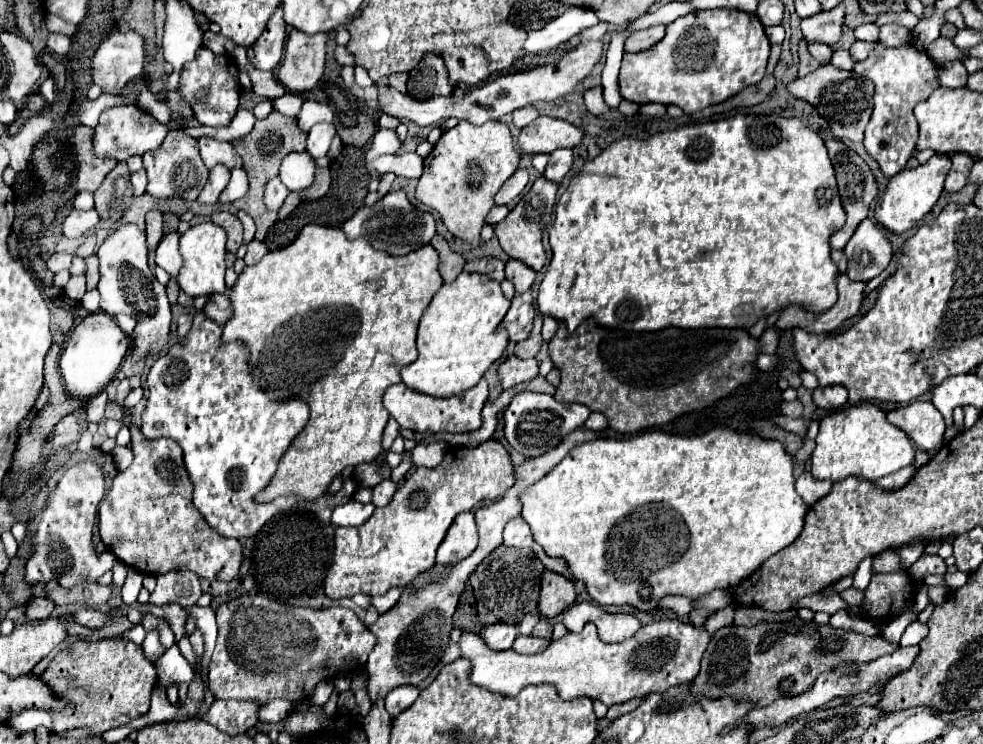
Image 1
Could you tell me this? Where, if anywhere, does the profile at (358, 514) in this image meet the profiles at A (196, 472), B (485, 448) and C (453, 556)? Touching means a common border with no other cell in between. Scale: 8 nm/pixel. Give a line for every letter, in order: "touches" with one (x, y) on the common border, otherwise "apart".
A: touches (335, 508)
B: touches (357, 525)
C: apart

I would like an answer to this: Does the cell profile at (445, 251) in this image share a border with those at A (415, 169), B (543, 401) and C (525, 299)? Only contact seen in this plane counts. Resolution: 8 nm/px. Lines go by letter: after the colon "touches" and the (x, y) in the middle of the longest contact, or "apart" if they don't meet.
A: apart
B: apart
C: apart

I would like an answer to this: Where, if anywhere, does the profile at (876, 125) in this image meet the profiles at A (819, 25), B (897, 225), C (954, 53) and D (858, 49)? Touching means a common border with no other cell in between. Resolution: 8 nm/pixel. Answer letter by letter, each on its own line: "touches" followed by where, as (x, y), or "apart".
A: apart
B: touches (897, 173)
C: touches (931, 57)
D: touches (868, 55)

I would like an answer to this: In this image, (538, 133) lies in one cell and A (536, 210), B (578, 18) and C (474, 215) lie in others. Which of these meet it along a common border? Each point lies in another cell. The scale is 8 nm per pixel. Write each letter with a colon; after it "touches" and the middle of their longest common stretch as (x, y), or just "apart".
A: apart
B: apart
C: touches (519, 148)

